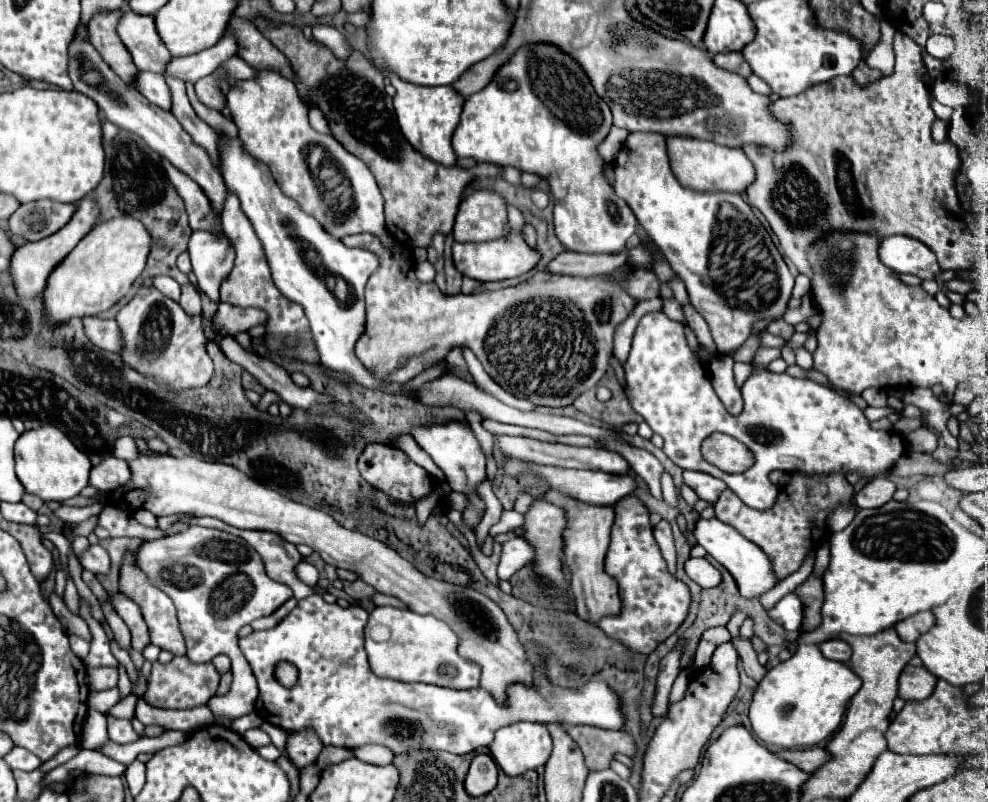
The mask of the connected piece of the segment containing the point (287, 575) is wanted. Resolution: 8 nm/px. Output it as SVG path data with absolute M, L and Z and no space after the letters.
M211 517L184 518L178 522L187 523L191 526L198 525L215 528L243 537L263 557L267 575L271 579L279 581L279 583L289 585L293 589L293 593L295 593L295 599L303 599L314 593L312 587L305 585L293 573L295 563L299 563L302 560L302 556L296 546L292 543L287 543L283 537L279 537L279 535L275 535L271 531L243 531L243 529L231 527L231 525L227 525L227 523Z

